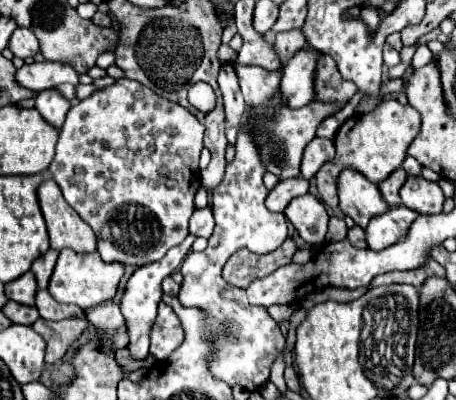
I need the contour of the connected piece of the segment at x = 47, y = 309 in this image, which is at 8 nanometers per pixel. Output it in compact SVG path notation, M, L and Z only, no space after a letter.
M48 291L36 293L36 309L42 319L50 319L50 321L62 321L68 317L86 317L84 309L80 309L76 305L60 305L58 301L52 299L52 295Z

